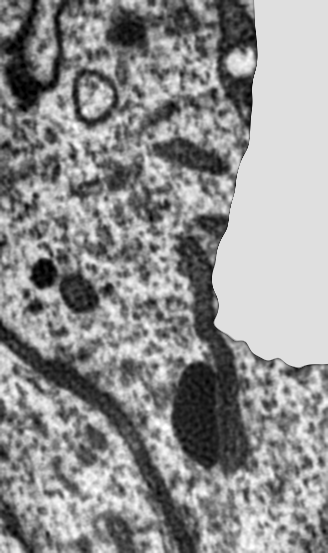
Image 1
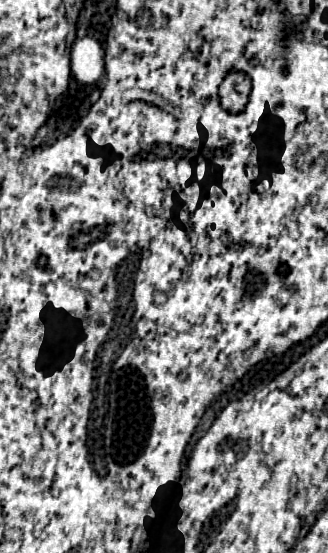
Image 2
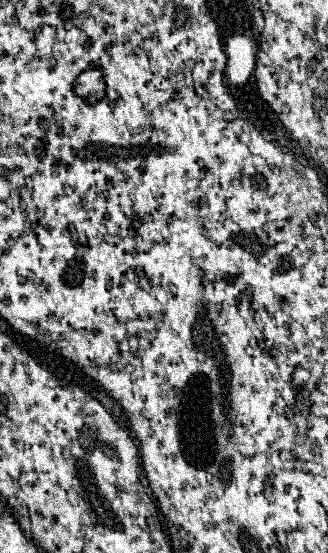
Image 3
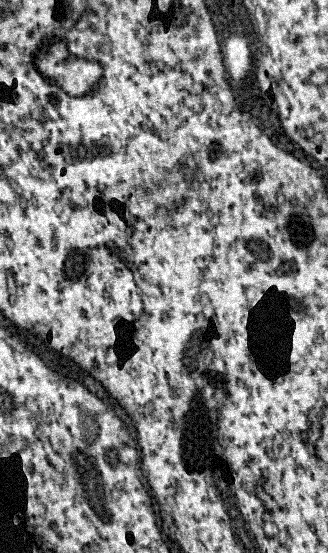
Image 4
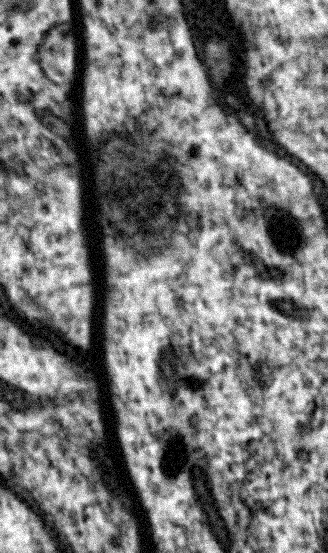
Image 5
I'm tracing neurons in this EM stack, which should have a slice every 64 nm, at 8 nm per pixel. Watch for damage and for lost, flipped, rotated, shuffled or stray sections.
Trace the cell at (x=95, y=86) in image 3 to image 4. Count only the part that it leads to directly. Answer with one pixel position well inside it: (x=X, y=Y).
(x=76, y=77)

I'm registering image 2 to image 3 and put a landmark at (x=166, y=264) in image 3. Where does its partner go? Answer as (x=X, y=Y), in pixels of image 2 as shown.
(x=161, y=264)

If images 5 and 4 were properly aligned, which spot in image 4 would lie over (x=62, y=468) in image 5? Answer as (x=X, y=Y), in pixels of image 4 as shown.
(x=44, y=471)

